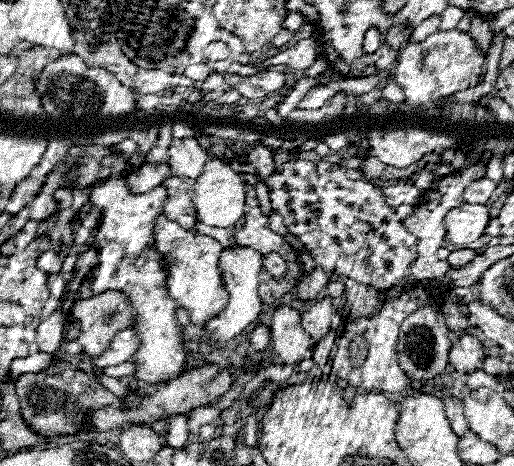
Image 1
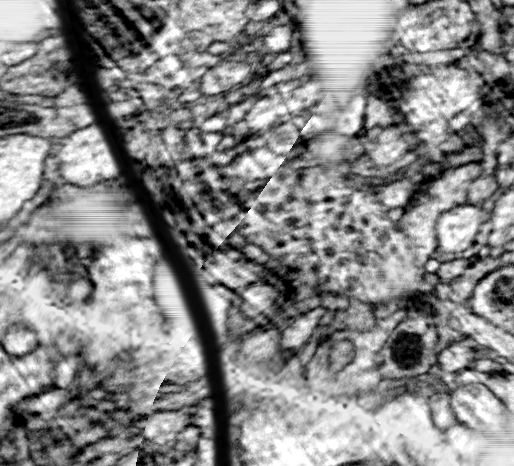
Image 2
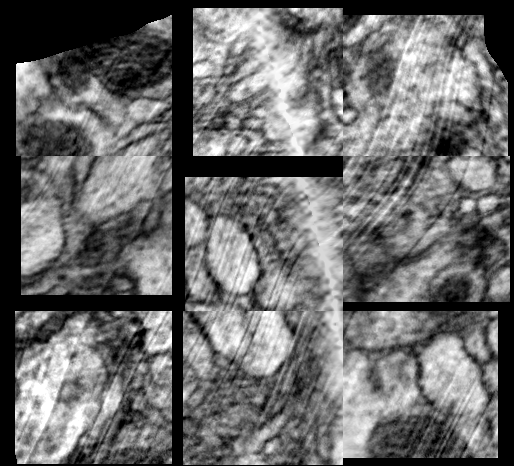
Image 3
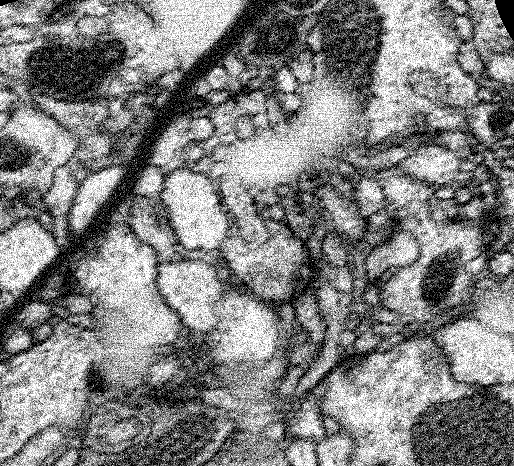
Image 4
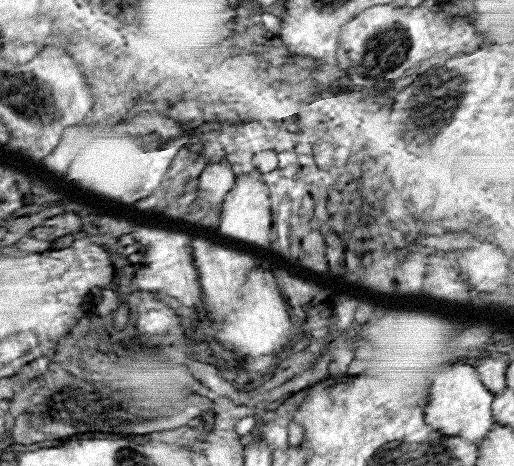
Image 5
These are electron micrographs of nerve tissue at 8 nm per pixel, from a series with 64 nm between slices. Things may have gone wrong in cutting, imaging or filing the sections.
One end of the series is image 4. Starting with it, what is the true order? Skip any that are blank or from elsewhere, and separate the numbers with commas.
4, 5, 3, 1, 2

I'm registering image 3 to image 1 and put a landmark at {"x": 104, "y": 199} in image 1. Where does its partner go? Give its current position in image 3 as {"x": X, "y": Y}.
{"x": 133, "y": 263}

